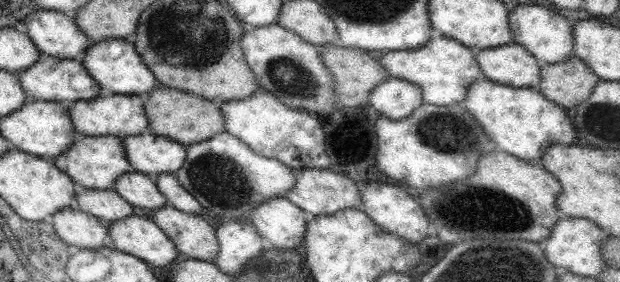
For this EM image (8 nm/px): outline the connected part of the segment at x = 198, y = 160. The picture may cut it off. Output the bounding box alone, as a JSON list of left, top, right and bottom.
[174,131,295,219]

